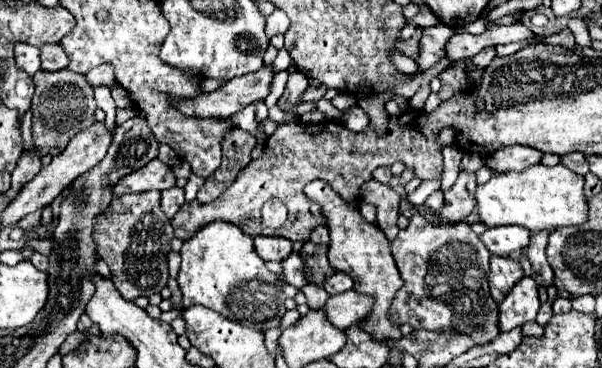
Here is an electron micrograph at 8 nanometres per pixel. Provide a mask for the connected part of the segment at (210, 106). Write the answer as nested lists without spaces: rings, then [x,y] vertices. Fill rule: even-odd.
[[[264,65],[256,73],[248,73],[248,77],[234,77],[232,81],[226,81],[226,85],[218,91],[202,93],[188,101],[176,101],[176,109],[190,117],[230,117],[246,105],[266,99],[272,79],[274,69]]]

